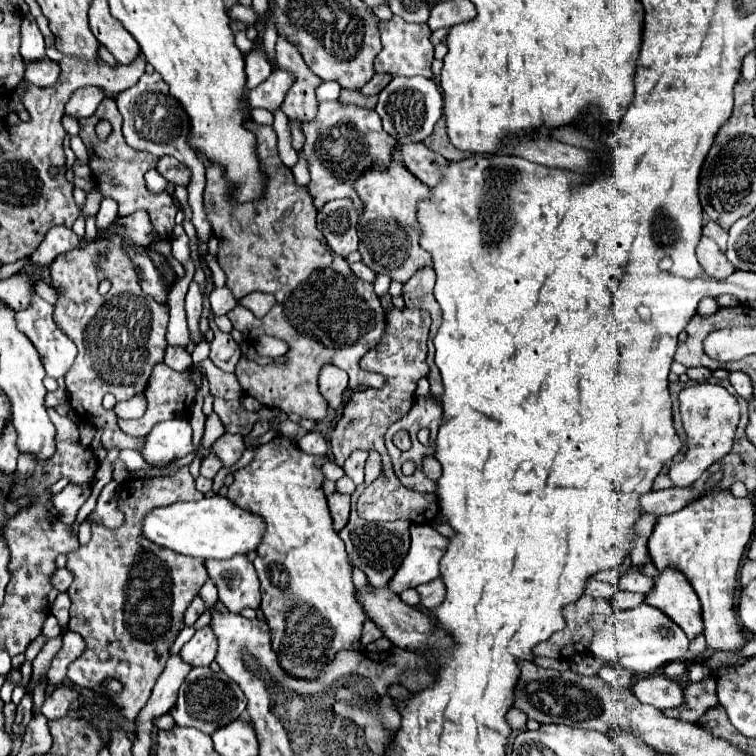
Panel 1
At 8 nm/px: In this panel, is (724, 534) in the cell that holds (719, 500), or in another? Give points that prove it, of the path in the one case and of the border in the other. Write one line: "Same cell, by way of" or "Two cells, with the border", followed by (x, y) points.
Same cell, by way of (732, 526)

